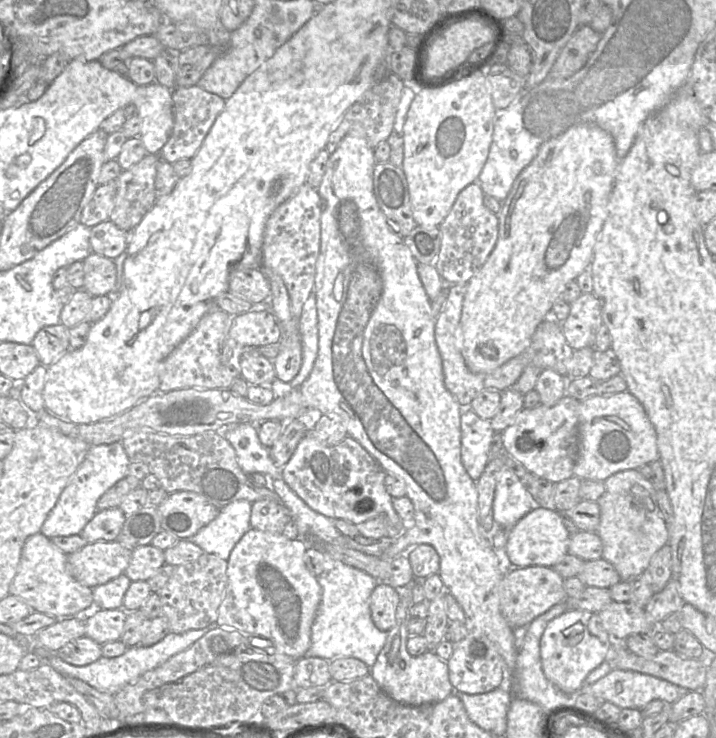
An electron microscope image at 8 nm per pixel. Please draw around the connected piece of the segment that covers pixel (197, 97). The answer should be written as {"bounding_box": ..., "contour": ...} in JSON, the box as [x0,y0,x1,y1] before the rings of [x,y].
{"bounding_box":[159,84,225,164],"contour":[[[197,84],[183,88],[174,88],[172,91],[173,129],[168,141],[159,153],[161,159],[171,164],[181,159],[193,158],[201,147],[217,116],[225,106],[223,98],[204,90]]]}

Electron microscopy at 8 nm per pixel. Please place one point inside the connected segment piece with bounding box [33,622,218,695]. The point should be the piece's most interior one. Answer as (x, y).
(108, 675)

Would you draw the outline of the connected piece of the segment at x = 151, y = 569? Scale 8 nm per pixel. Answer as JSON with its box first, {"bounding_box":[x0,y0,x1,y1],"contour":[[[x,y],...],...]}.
{"bounding_box":[124,545,165,582],"contour":[[[152,545],[137,547],[132,551],[130,563],[124,575],[132,582],[147,581],[165,564],[163,550]]]}

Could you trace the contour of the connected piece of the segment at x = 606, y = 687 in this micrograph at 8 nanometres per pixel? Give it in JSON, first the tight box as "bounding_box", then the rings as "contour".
{"bounding_box":[578,669,689,710],"contour":[[[612,669],[593,684],[584,684],[578,693],[587,693],[621,709],[641,710],[653,700],[673,704],[689,690],[666,680],[630,670]]]}

